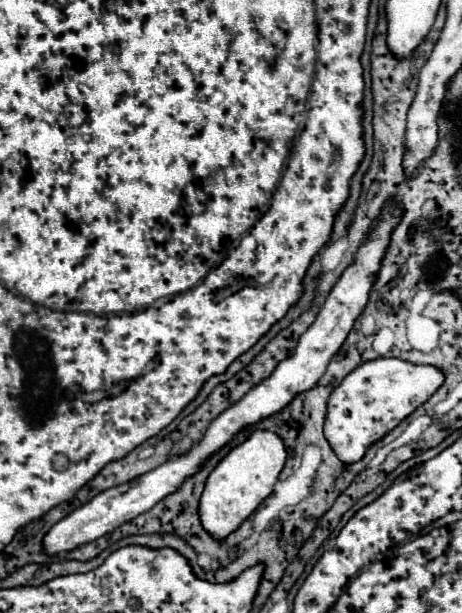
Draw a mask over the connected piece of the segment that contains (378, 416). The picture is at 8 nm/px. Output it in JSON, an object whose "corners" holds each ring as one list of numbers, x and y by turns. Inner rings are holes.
{"corners":[[376,358,352,370,330,394,324,436,344,464,364,458,366,450,422,406,440,386,444,374,436,366,418,366,398,358]]}

